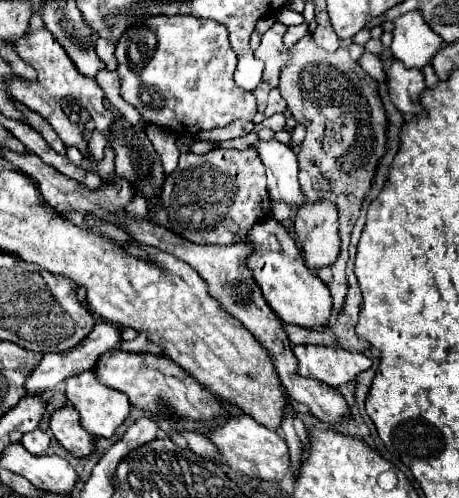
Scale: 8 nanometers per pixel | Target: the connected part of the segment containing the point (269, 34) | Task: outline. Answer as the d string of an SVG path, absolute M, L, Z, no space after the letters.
M275 22L263 36L261 36L261 46L255 50L255 58L265 62L265 72L263 72L263 80L257 86L257 90L253 92L257 98L257 110L265 112L267 106L267 94L271 88L275 88L279 84L279 70L281 66L287 62L289 52L283 46L283 34L285 34L287 26Z

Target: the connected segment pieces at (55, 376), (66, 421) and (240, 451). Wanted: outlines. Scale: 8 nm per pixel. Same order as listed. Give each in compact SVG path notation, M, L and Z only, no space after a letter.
M95 324L93 332L81 342L77 344L77 348L73 348L73 352L59 352L59 354L45 354L41 364L33 370L33 374L29 376L25 388L29 394L49 394L53 392L55 388L59 388L59 384L63 380L67 380L71 376L71 372L87 372L87 370L93 370L97 360L111 348L115 348L117 344L121 342L121 332L117 326L113 324Z
M63 406L59 408L49 422L49 428L57 442L67 448L69 454L75 458L87 458L91 454L91 442L93 442L93 454L95 454L95 438L81 428L77 410L73 406Z
M239 414L237 418L231 418L231 420L223 422L207 438L211 442L215 442L215 446L221 452L221 460L225 464L229 464L233 470L243 472L251 478L281 482L287 476L287 472L291 470L287 442L277 432L265 428L263 424L259 424L257 420L253 420L247 414Z

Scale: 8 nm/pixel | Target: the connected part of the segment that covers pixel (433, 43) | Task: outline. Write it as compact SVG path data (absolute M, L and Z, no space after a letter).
M407 12L405 16L399 16L393 24L395 28L391 52L407 68L423 68L431 62L431 58L443 44L441 36L437 36L425 24L425 20L421 20L419 12Z

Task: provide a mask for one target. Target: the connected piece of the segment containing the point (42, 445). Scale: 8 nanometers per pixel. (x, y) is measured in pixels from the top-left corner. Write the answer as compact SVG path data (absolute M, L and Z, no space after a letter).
M37 428L37 430L33 430L33 432L27 432L27 434L21 438L21 444L23 444L25 450L29 450L31 454L41 456L41 454L49 448L51 438L49 438L47 432L43 432L41 428Z

